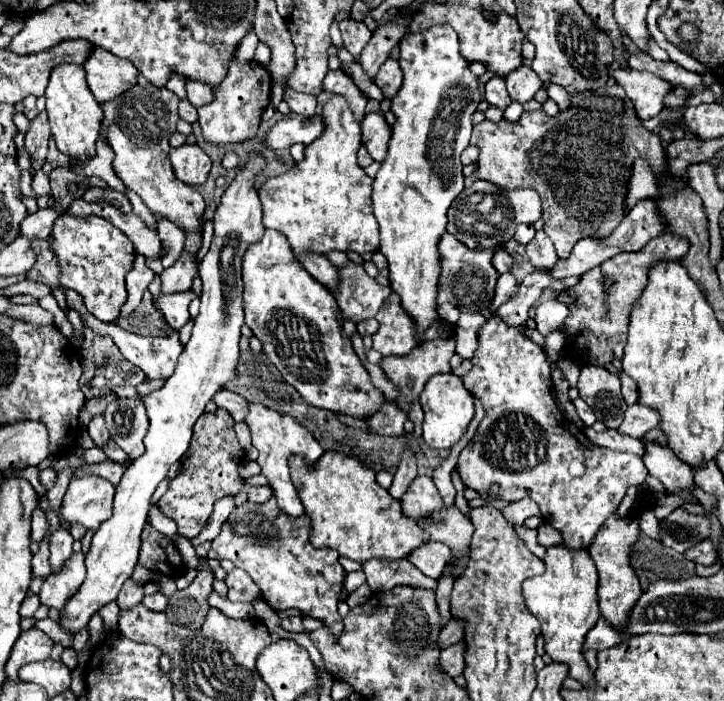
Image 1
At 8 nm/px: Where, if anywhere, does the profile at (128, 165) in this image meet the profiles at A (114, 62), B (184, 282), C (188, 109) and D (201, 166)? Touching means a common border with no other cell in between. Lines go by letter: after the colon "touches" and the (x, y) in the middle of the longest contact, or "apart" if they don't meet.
A: touches (119, 95)
B: touches (189, 252)
C: touches (178, 108)
D: touches (175, 173)

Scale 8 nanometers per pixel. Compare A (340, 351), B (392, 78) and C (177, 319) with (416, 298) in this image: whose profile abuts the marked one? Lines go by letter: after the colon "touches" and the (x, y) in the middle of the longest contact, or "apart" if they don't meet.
A: apart
B: touches (402, 79)
C: apart

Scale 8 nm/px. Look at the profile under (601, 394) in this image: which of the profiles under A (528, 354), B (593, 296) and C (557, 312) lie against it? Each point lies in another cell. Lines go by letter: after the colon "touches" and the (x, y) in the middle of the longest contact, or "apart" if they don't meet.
A: apart
B: touches (596, 364)
C: apart

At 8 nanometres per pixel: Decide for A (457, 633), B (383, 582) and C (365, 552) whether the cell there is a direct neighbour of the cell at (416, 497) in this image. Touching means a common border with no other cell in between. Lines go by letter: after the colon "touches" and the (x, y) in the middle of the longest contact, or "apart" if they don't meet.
A: apart
B: apart
C: touches (405, 514)

